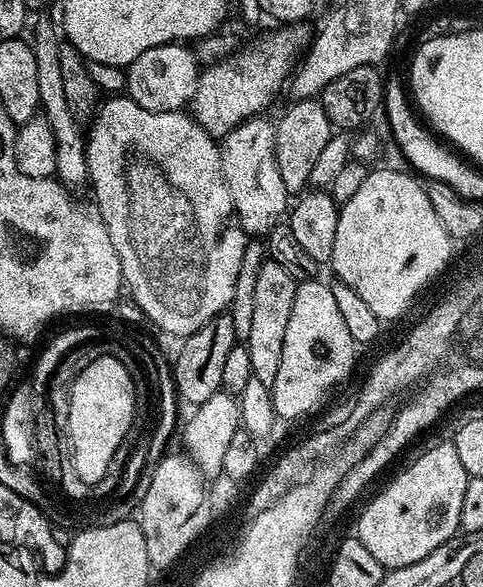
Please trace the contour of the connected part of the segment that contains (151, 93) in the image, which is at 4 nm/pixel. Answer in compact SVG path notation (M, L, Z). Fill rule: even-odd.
M162 43L141 53L126 68L128 98L149 112L182 110L196 92L201 69L192 50L183 43Z

